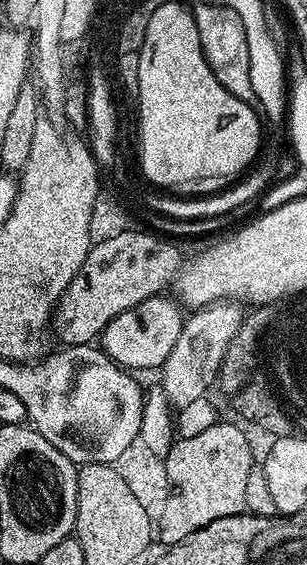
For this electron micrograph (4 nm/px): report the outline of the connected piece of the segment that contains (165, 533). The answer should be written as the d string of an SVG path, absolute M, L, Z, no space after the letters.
M220 420L213 427L208 427L206 431L201 431L201 435L189 435L188 437L175 439L167 455L166 464L170 493L165 501L164 509L157 515L157 537L158 540L160 537L160 539L164 541L162 543L164 546L170 547L172 545L178 545L179 542L185 540L186 537L193 535L193 531L201 531L201 527L209 527L209 523L213 523L213 519L225 519L229 515L237 515L246 510L245 483L249 483L249 471L253 464L253 458L251 458L251 441L237 426L230 425L229 422Z

